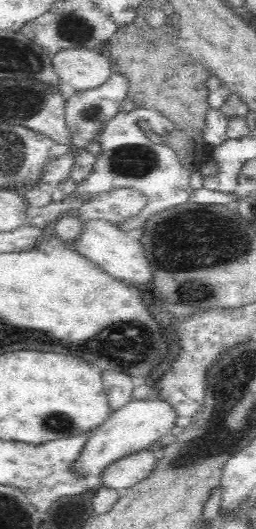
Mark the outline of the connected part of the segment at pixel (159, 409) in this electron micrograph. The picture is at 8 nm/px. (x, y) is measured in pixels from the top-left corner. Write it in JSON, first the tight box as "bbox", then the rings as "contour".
{"bbox":[74,398,178,477],"contour":[[[164,398],[133,399],[92,430],[92,435],[90,435],[86,447],[82,449],[82,455],[74,463],[74,468],[81,473],[81,476],[101,477],[108,464],[140,451],[148,451],[150,445],[154,445],[162,439],[166,441],[166,439],[170,439],[172,433],[178,433],[177,419],[178,412]]]}

